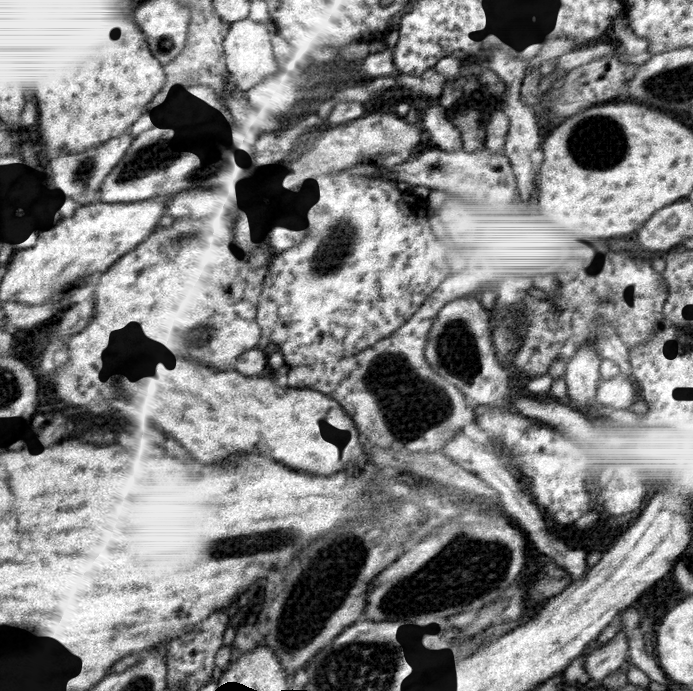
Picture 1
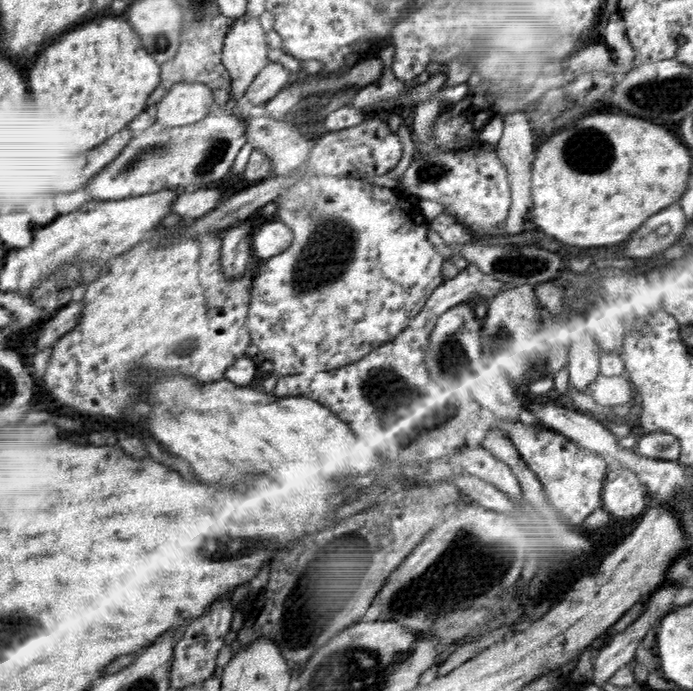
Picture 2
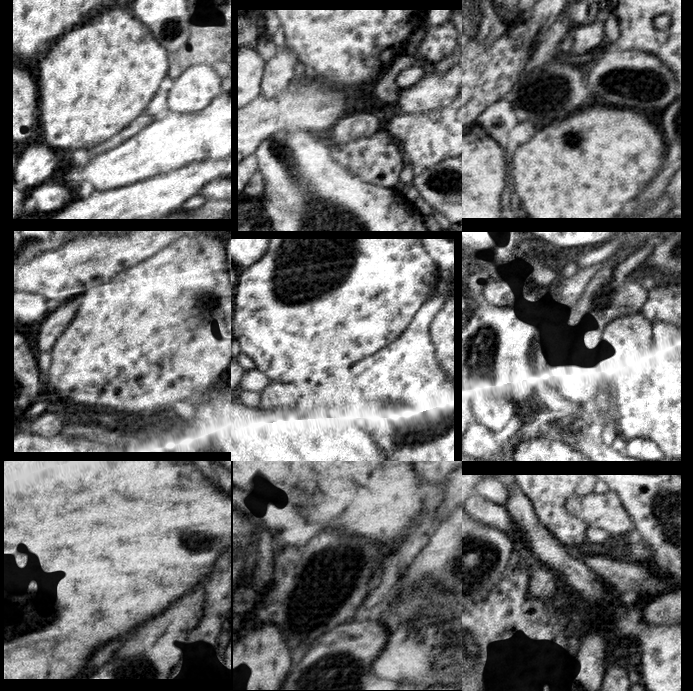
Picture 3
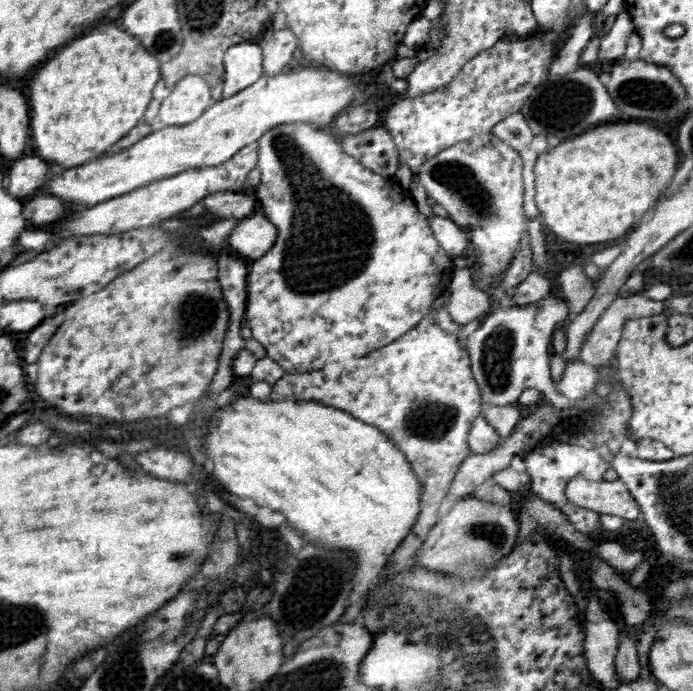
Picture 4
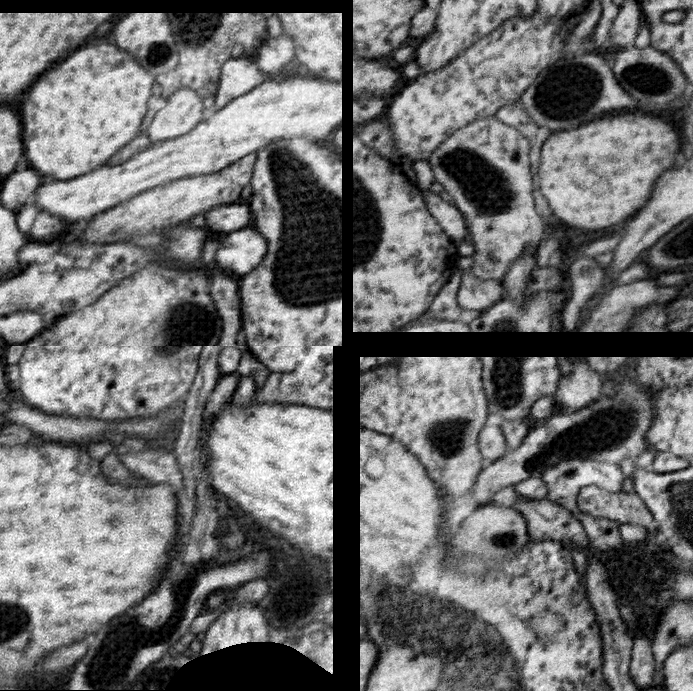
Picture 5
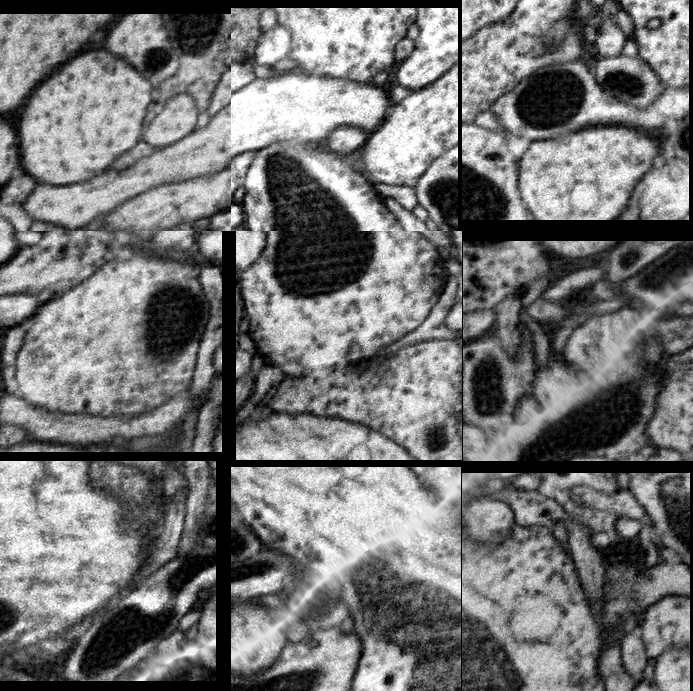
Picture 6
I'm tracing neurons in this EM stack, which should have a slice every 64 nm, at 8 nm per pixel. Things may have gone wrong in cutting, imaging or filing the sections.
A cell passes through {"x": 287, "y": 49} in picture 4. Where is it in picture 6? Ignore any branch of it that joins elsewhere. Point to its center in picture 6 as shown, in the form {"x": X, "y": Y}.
{"x": 275, "y": 44}

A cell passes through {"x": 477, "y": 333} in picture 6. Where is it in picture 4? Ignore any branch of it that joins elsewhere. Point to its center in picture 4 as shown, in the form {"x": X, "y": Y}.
{"x": 467, "y": 304}

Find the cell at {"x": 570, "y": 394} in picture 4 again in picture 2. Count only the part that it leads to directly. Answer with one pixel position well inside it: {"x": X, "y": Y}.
{"x": 609, "y": 392}

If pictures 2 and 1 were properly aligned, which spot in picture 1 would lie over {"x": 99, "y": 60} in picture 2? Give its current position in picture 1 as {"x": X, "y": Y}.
{"x": 102, "y": 62}

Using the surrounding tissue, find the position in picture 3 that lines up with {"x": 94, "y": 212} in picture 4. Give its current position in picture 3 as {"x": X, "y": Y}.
{"x": 100, "y": 201}

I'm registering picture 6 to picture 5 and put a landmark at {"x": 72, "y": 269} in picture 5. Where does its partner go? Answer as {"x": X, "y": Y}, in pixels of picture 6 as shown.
{"x": 61, "y": 253}

